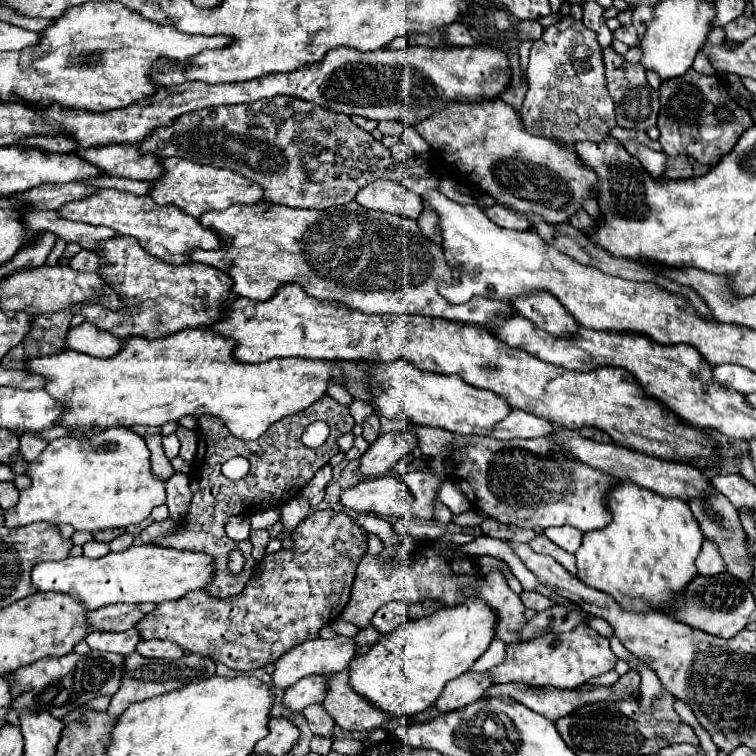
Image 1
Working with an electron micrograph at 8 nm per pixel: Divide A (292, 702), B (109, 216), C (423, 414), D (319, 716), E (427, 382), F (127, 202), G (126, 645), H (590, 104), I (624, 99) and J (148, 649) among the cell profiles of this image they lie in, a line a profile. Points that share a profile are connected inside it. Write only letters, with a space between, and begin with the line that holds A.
A
B F
C E
D
G
H
I
J

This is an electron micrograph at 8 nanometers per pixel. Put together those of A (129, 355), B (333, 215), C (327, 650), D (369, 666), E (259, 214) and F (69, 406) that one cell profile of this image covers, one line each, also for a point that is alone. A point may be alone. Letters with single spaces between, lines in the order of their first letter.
A F
B E
C
D

